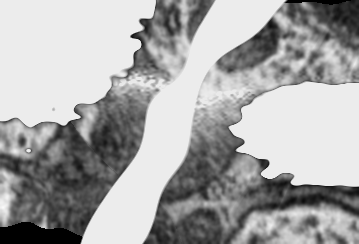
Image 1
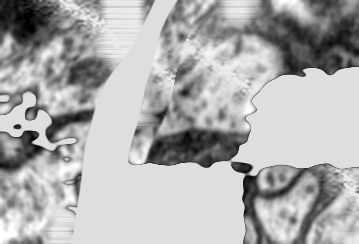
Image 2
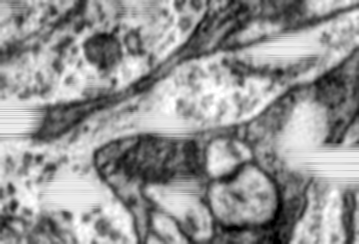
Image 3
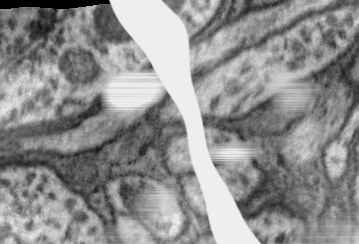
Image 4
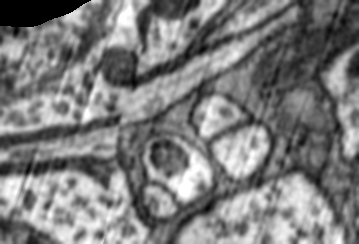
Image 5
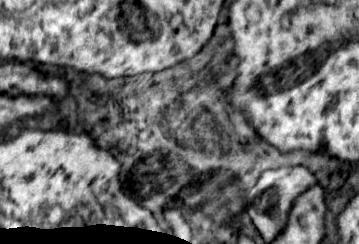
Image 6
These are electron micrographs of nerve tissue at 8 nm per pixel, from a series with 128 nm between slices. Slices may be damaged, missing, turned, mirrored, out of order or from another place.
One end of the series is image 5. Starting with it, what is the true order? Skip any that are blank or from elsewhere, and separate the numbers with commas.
5, 4, 3, 2, 6, 1

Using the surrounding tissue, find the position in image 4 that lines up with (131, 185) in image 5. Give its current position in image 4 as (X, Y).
(85, 211)

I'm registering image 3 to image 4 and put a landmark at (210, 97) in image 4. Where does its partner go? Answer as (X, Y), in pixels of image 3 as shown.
(208, 98)

